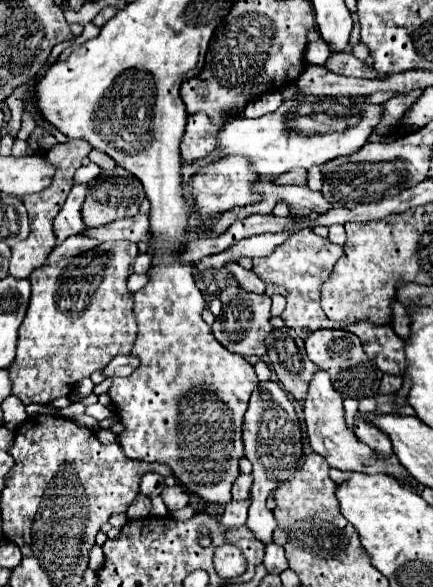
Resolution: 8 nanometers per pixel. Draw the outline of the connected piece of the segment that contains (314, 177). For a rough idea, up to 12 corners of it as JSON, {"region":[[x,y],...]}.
{"region":[[318,166],[308,171],[307,185],[313,191],[320,191],[324,175]]}

